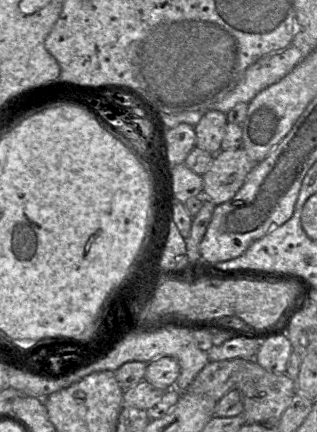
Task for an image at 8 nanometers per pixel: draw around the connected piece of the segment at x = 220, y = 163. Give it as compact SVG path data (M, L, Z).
M242 147L235 150L220 150L202 175L202 196L215 205L231 200L258 163L260 162L251 159Z

